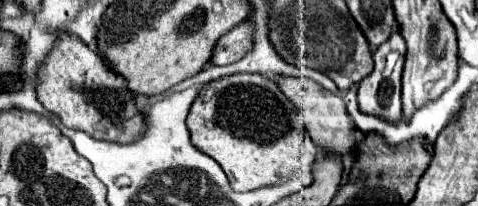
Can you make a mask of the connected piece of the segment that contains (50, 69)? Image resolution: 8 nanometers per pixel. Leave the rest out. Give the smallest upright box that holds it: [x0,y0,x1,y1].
[39,36,147,144]

